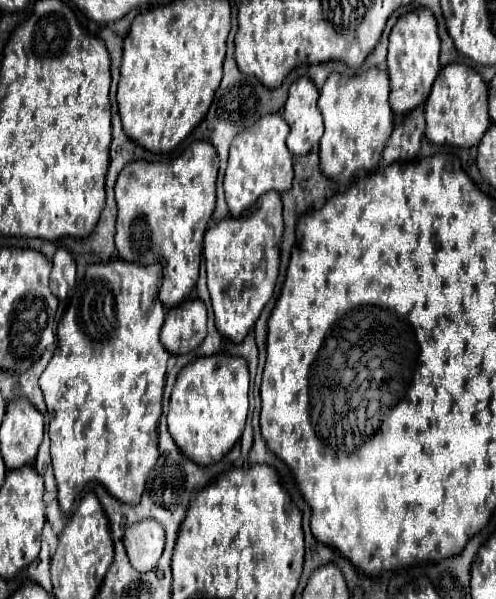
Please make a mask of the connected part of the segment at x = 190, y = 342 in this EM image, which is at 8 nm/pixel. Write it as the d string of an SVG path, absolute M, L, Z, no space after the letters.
M193 297L173 307L161 329L161 343L173 355L197 349L207 335L207 309L201 299Z

